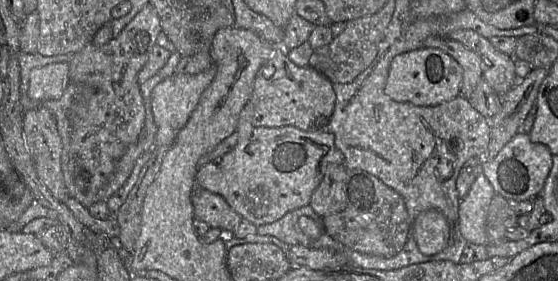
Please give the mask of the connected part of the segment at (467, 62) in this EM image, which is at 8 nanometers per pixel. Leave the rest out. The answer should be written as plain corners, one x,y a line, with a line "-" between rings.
428,37
423,47
437,48
453,57
462,66
461,95
469,99
480,80
483,79
482,58
462,43
447,37

